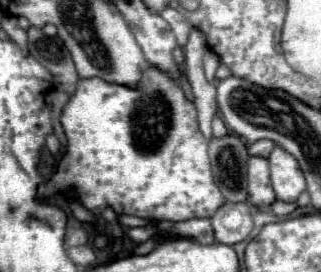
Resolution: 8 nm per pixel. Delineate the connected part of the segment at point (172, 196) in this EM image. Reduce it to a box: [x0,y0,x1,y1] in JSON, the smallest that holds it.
[37,68,225,222]

